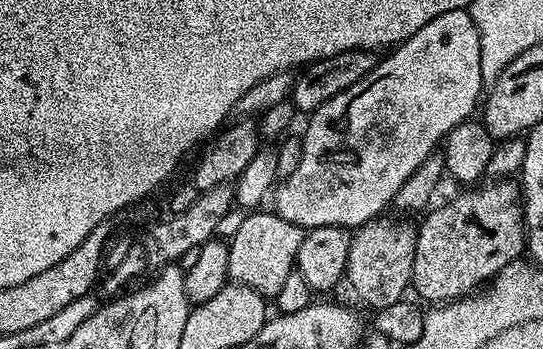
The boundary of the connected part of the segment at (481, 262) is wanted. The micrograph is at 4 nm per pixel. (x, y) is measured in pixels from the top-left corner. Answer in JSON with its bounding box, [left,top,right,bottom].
[410,181,527,305]

